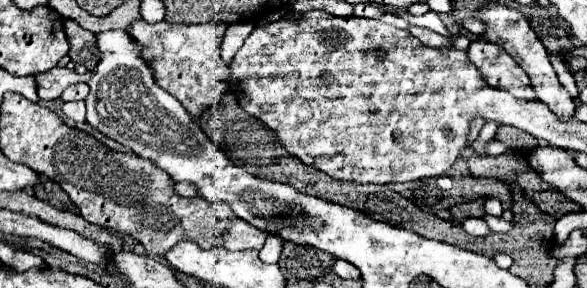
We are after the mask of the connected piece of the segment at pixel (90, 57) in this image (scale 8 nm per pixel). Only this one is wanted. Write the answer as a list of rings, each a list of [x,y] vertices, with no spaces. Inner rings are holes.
[[[66,19],[64,21],[64,33],[68,37],[70,43],[70,59],[74,63],[82,63],[86,65],[86,69],[94,69],[100,61],[100,51],[98,51],[98,43],[96,43],[96,35],[82,29],[76,21]]]

